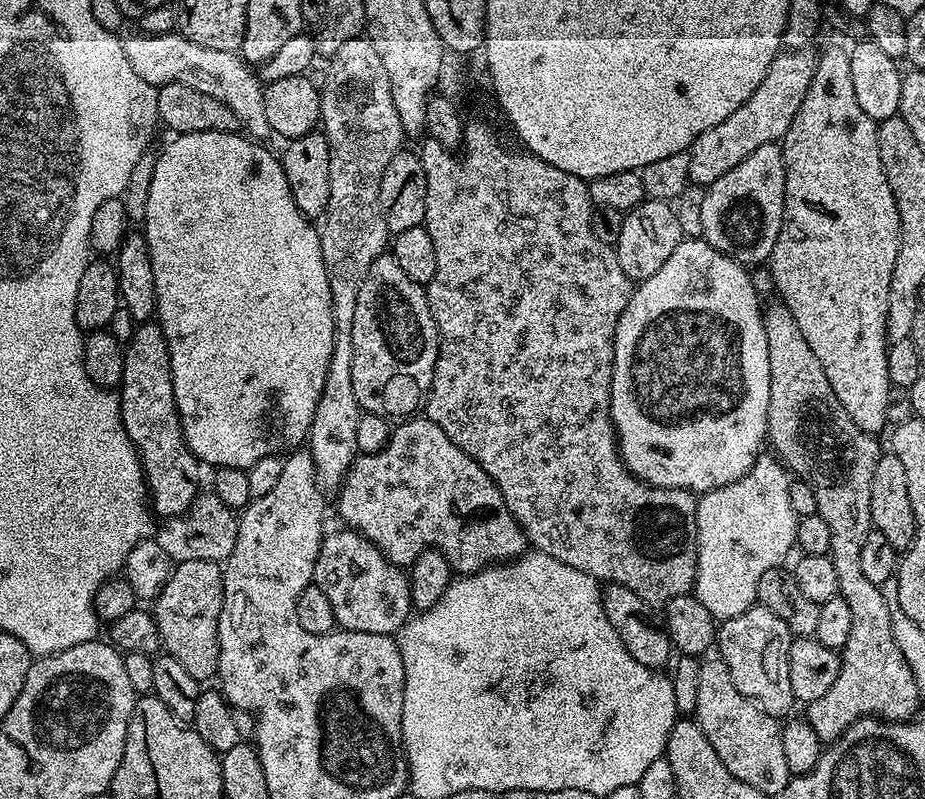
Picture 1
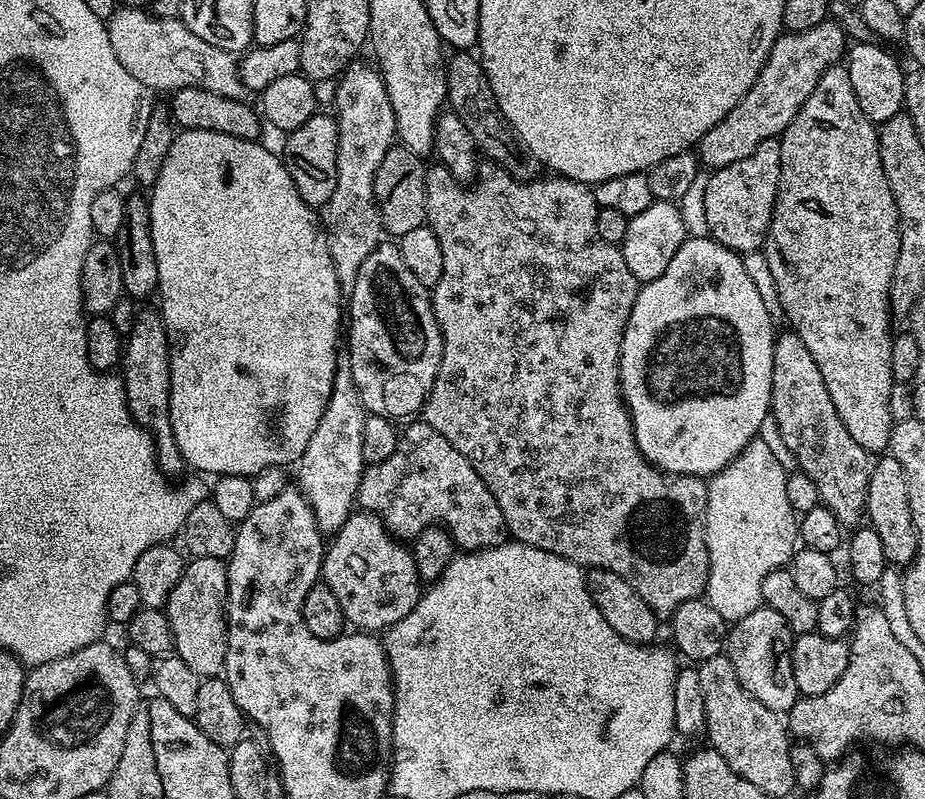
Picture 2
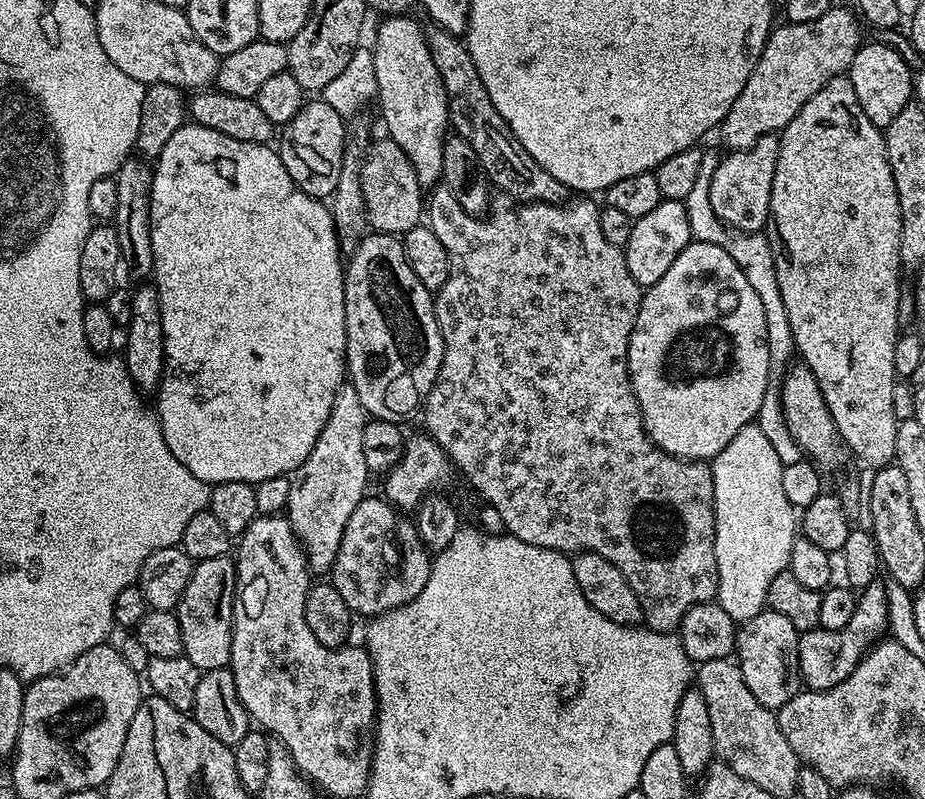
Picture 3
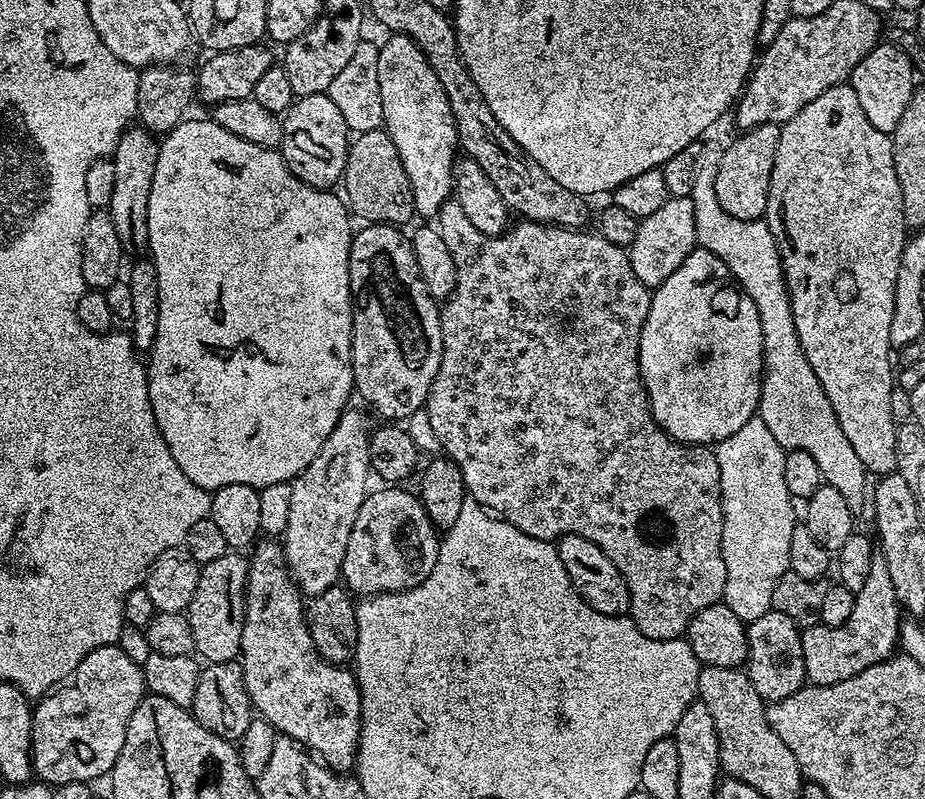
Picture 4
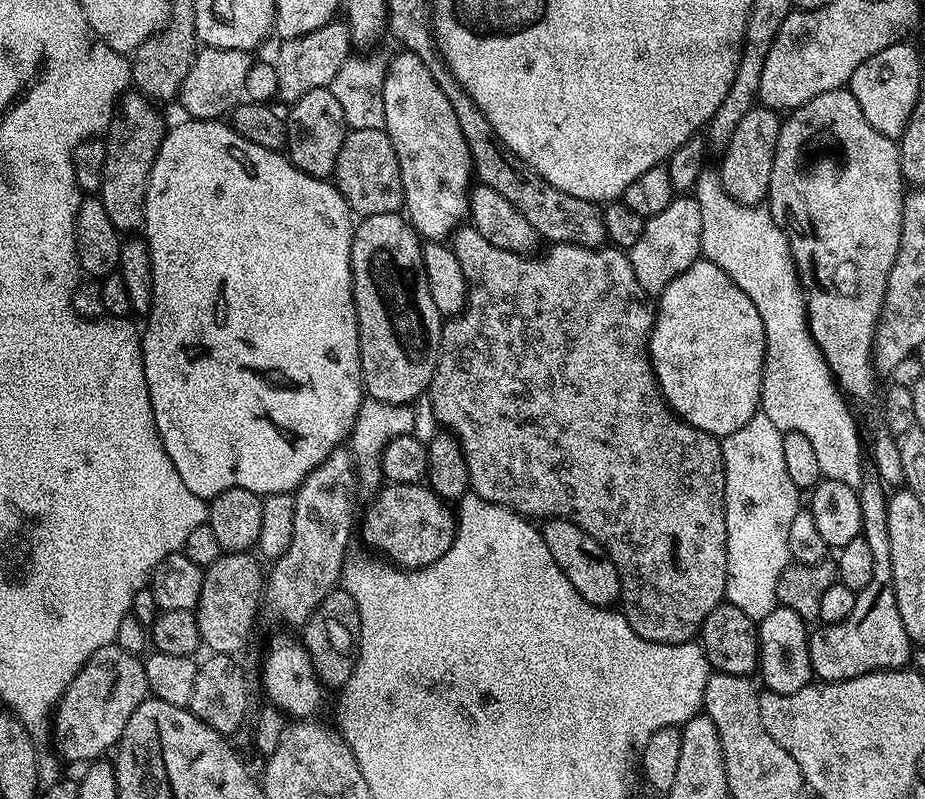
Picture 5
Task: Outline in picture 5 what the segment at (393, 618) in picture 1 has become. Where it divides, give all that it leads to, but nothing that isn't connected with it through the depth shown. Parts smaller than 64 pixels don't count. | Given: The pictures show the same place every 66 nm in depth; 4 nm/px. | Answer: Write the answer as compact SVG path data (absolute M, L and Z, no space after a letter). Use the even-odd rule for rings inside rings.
M385 483L376 494L372 505L364 512L364 521L358 524L358 536L360 532L361 538L373 548L373 553L397 568L411 570L438 562L438 558L450 550L456 537L457 513L453 509L451 512L448 509L451 507L442 497L434 494L427 483Z

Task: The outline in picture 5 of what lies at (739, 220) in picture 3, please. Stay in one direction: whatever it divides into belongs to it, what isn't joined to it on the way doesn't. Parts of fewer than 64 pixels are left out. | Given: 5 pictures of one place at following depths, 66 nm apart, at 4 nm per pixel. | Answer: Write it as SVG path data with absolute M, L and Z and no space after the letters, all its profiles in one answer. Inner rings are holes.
M753 106L738 122L728 147L724 149L720 160L718 179L721 186L739 204L760 206L765 203L770 186L770 170L774 170L774 154L778 146L778 134L782 120L771 108Z

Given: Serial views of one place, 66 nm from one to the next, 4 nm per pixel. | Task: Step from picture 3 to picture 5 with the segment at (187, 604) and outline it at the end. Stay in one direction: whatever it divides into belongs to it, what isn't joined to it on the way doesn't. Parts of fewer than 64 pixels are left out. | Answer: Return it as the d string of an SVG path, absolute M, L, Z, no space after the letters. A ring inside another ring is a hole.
M224 552L204 568L202 594L195 606L200 643L212 654L236 656L248 644L256 611L262 608L266 576L260 573L261 561L248 552Z

